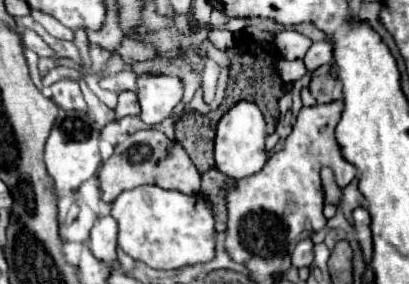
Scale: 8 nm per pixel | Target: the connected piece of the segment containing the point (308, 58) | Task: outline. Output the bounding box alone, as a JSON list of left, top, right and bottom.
[304,42,334,72]

